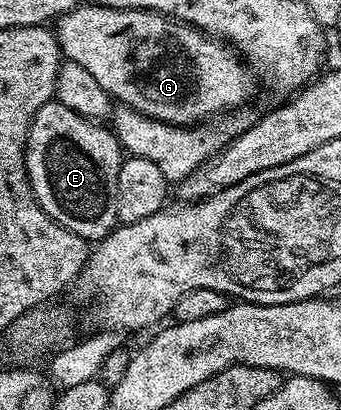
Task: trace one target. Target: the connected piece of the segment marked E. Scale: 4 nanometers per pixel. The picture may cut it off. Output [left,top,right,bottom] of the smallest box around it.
[24,98,122,242]

